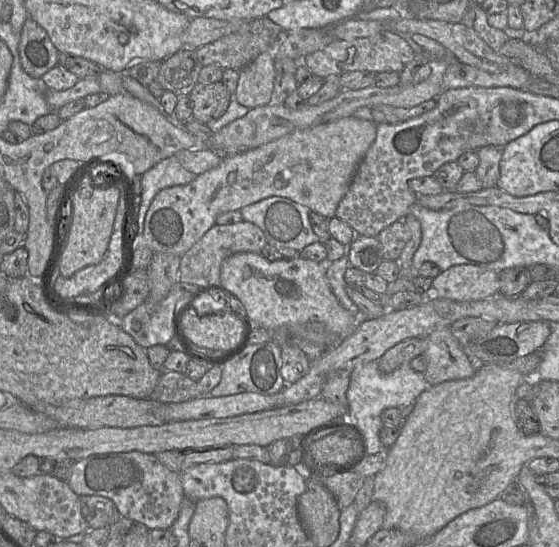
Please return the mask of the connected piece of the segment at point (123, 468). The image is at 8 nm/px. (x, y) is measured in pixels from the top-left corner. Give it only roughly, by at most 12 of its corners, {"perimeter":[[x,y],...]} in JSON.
{"perimeter":[[139,451],[75,461],[78,496],[122,517],[171,529],[180,474]]}

